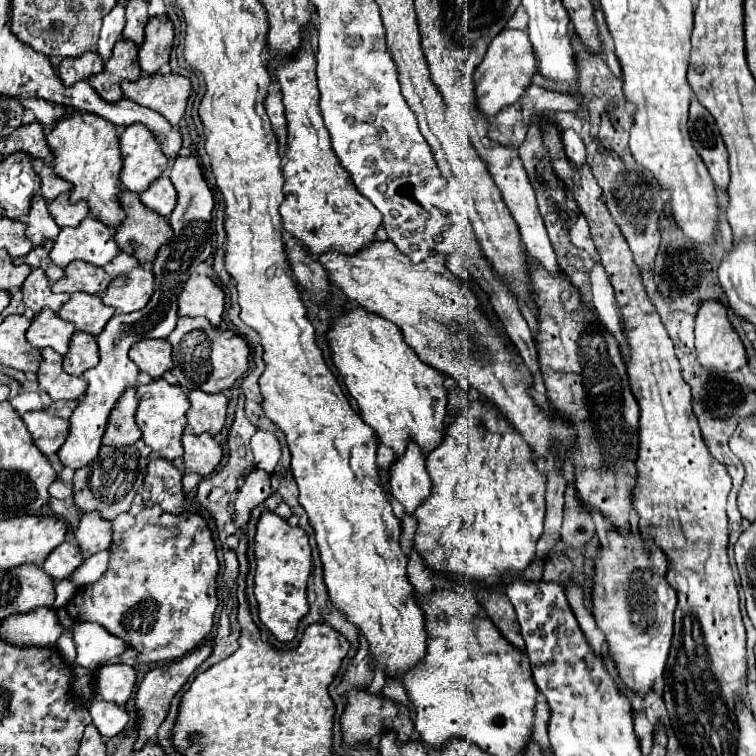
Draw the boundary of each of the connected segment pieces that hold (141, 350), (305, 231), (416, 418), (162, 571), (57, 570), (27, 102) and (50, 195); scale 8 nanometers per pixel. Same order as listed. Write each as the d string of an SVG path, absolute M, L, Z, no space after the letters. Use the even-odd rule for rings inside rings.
M141 340L131 348L129 356L141 372L147 372L155 380L173 368L171 346L167 340Z
M309 32L301 50L291 62L281 62L273 68L277 82L281 84L285 116L287 116L287 164L285 176L285 202L279 206L285 232L295 238L311 256L321 256L327 250L339 250L343 254L357 254L375 240L375 232L381 226L381 212L349 182L349 174L339 166L333 154L329 132L323 124L319 110L319 90L315 76L315 54L309 44Z
M357 306L337 316L327 342L333 352L333 364L345 378L349 394L359 404L363 422L375 430L377 444L391 448L395 458L403 456L409 440L417 442L425 456L441 444L447 416L447 376L421 362L393 322Z
M159 506L145 508L137 514L137 522L123 534L113 534L113 558L109 570L93 584L83 586L67 602L67 612L73 620L91 620L101 624L111 634L123 638L139 652L135 658L143 664L171 662L193 648L197 648L213 628L213 614L217 610L217 572L219 560L215 552L213 532L209 530L205 518L197 512L169 514Z
M63 542L61 546L57 546L49 558L43 564L43 570L53 578L53 580L65 580L69 578L81 564L83 564L83 554L79 550L79 546L75 546L73 542Z
M19 98L19 102L21 102L23 108L29 108L29 110L35 112L35 116L43 124L45 132L49 132L49 128L53 128L57 124L57 120L61 116L65 116L63 106L57 106L53 102L45 102L41 98Z
M33 160L33 168L35 168L35 172L41 176L41 180L43 180L43 186L41 186L41 192L43 192L43 196L45 196L45 200L47 202L51 202L51 200L55 200L61 192L65 192L65 190L71 190L73 186L71 186L71 182L67 182L67 180L61 180L49 166L45 166L41 160Z

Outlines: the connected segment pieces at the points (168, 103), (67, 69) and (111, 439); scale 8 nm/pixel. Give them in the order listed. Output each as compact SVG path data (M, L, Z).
M149 74L137 82L121 84L123 96L163 114L173 126L177 126L187 108L191 96L191 82L179 74Z
M85 52L83 56L65 58L59 66L59 76L65 82L65 86L73 86L79 80L87 80L93 74L99 74L103 70L103 60L97 52Z
M127 386L109 414L109 422L103 434L103 444L131 446L141 438L141 430L135 424L135 410L137 410L135 386Z

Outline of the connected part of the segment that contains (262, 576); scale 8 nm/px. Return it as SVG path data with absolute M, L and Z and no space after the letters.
M263 512L257 522L257 536L255 536L255 558L257 558L257 572L255 572L255 598L259 602L259 618L269 628L269 632L279 642L291 642L297 634L299 620L309 612L307 604L307 578L311 576L313 558L307 534L297 526L289 526L287 520L277 516L275 512Z

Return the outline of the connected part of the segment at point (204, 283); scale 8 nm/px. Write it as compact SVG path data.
M193 274L179 294L179 316L205 316L219 326L225 310L225 292L209 278Z

